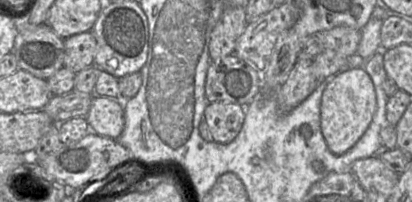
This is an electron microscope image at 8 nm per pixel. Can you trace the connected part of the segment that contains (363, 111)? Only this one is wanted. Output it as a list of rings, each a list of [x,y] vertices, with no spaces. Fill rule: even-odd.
[[[364,67],[345,68],[332,77],[321,101],[321,129],[329,150],[336,155],[350,150],[369,127],[376,108],[374,84]]]

